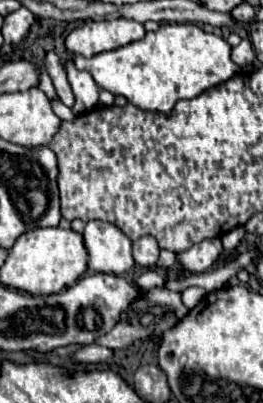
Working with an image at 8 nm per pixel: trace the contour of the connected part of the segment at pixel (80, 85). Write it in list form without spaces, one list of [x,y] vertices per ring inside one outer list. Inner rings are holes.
[[[67,63],[67,77],[69,77],[69,85],[73,89],[75,95],[75,103],[73,103],[73,113],[75,115],[85,115],[87,111],[95,109],[99,103],[99,87],[93,81],[93,77],[87,71],[77,71],[73,67],[73,63]]]

